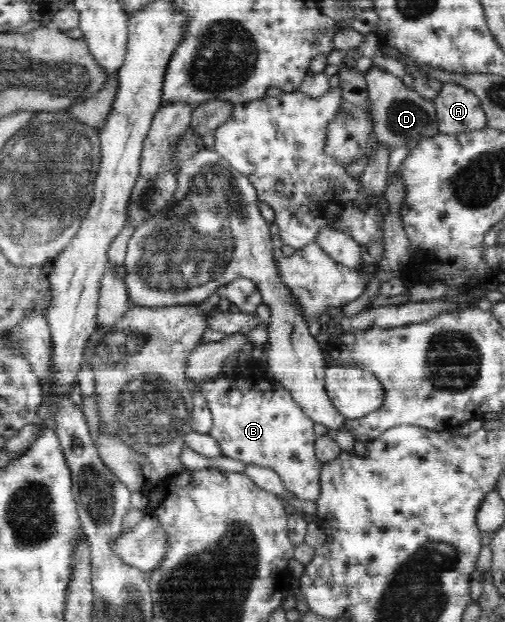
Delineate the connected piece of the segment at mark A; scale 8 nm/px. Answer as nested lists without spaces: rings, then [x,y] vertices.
[[[444,83],[434,100],[439,134],[470,133],[487,128],[487,117],[479,98],[462,85]]]

